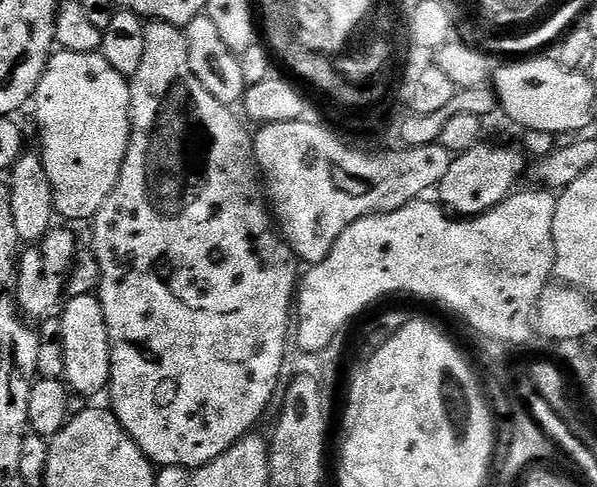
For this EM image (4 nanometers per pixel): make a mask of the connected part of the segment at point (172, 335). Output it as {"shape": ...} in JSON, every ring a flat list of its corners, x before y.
{"shape":[[149,22,146,23,145,33,147,39,141,65,129,80,133,125,127,154,123,158,123,170,119,174,119,182,115,182,115,190,111,190,107,202,103,202,103,210,99,210,99,214,91,221,91,250,101,271,99,295,103,314,107,318,113,363,107,396,113,399,111,411,117,416,123,430,154,466,183,466,196,470,219,458,219,454,227,454,231,446,250,435,277,392,277,383,285,368,285,351,289,344,291,348,291,317,295,312,295,297,299,291,299,261,275,223,254,156,254,137,250,130,248,132,245,129,246,121,240,115,237,117,230,105,219,102,215,94,207,94,207,86,195,78,187,54,187,38,182,29,170,24]]}

